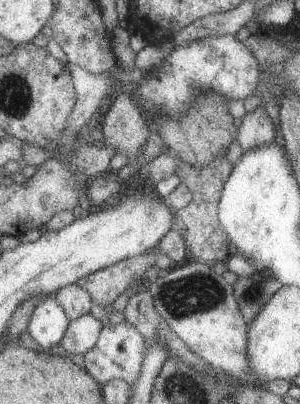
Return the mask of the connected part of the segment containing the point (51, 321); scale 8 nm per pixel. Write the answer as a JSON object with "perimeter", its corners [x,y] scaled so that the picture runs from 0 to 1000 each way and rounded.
{"perimeter":[[[147,735],[107,765],[90,822],[120,847],[130,866],[160,871],[210,834],[230,792],[207,760],[177,735]]]}

